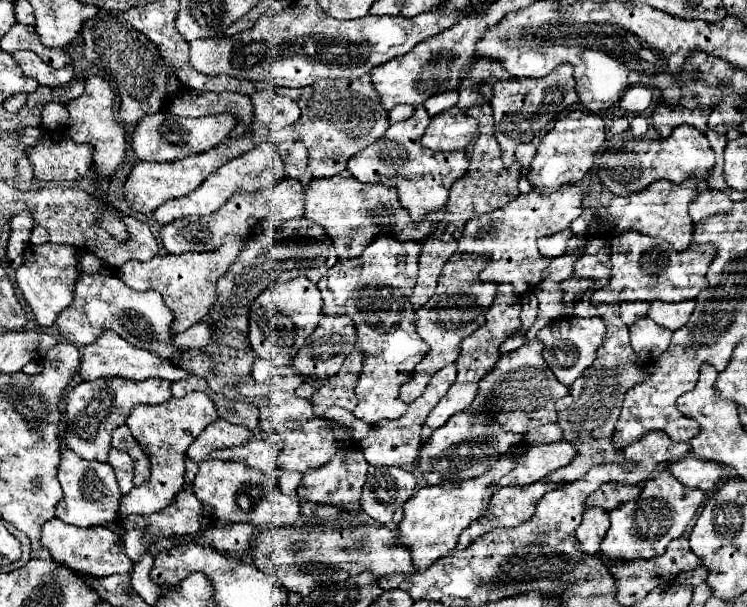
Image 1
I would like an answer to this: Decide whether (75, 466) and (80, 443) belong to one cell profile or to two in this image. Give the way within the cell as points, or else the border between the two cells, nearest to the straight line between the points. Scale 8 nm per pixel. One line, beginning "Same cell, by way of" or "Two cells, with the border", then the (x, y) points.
Two cells, with the border (67, 448), (71, 449), (72, 452), (75, 452), (79, 457), (81, 457), (81, 459), (84, 459), (85, 461), (106, 462)

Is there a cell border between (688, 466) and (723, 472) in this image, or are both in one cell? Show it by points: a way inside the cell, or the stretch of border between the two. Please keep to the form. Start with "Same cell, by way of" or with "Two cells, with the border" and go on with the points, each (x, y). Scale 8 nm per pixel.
Same cell, by way of (705, 473)

